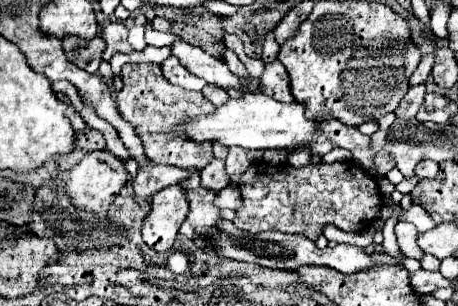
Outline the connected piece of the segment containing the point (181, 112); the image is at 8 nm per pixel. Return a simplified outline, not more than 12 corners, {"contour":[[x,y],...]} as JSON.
{"contour":[[124,64],[116,104],[154,164],[202,170],[212,144],[174,136],[214,112],[156,64]]}

